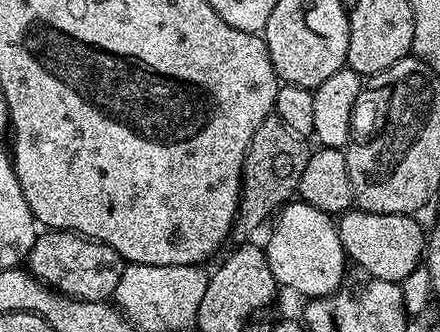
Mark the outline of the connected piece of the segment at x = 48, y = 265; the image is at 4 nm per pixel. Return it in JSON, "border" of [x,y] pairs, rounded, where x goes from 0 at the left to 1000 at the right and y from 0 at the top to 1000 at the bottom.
{"border":[[[125,693],[93,696],[59,774],[66,819],[75,819],[111,867],[161,892],[166,904],[243,907],[255,898],[284,798],[286,786],[250,741],[182,711],[175,699]]]}

